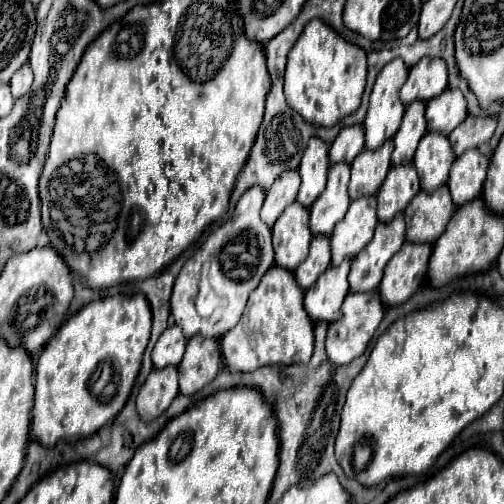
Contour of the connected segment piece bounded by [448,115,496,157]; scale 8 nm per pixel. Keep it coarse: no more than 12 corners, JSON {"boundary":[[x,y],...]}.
{"boundary":[[496,117],[464,119],[448,135],[456,157],[488,143]]}

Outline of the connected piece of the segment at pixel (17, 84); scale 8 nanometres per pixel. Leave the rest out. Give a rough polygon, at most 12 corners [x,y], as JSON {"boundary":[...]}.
{"boundary":[[24,63],[10,79],[18,99],[32,87],[32,69]]}

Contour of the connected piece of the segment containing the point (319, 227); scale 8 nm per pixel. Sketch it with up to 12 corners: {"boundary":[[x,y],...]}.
{"boundary":[[334,163],[310,207],[312,235],[330,237],[346,215],[350,165]]}

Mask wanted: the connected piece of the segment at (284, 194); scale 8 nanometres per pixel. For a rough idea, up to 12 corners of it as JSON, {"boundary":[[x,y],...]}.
{"boundary":[[284,171],[266,191],[262,221],[272,227],[296,201],[300,175]]}

